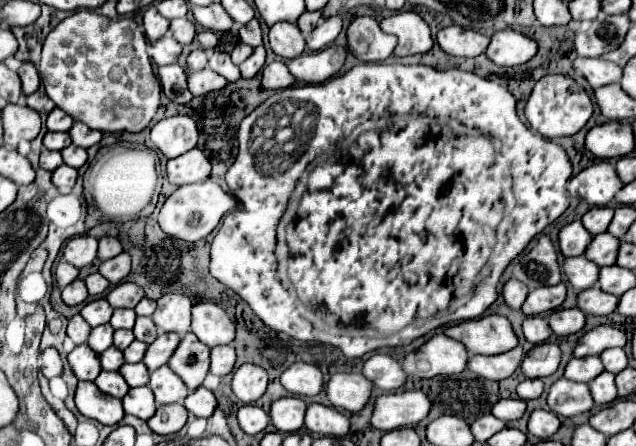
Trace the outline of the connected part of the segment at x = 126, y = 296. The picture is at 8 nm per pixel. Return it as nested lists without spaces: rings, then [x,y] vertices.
[[[132,282],[116,284],[106,296],[106,300],[114,308],[134,308],[142,298],[144,298],[144,290],[140,290],[140,286],[132,284]]]

